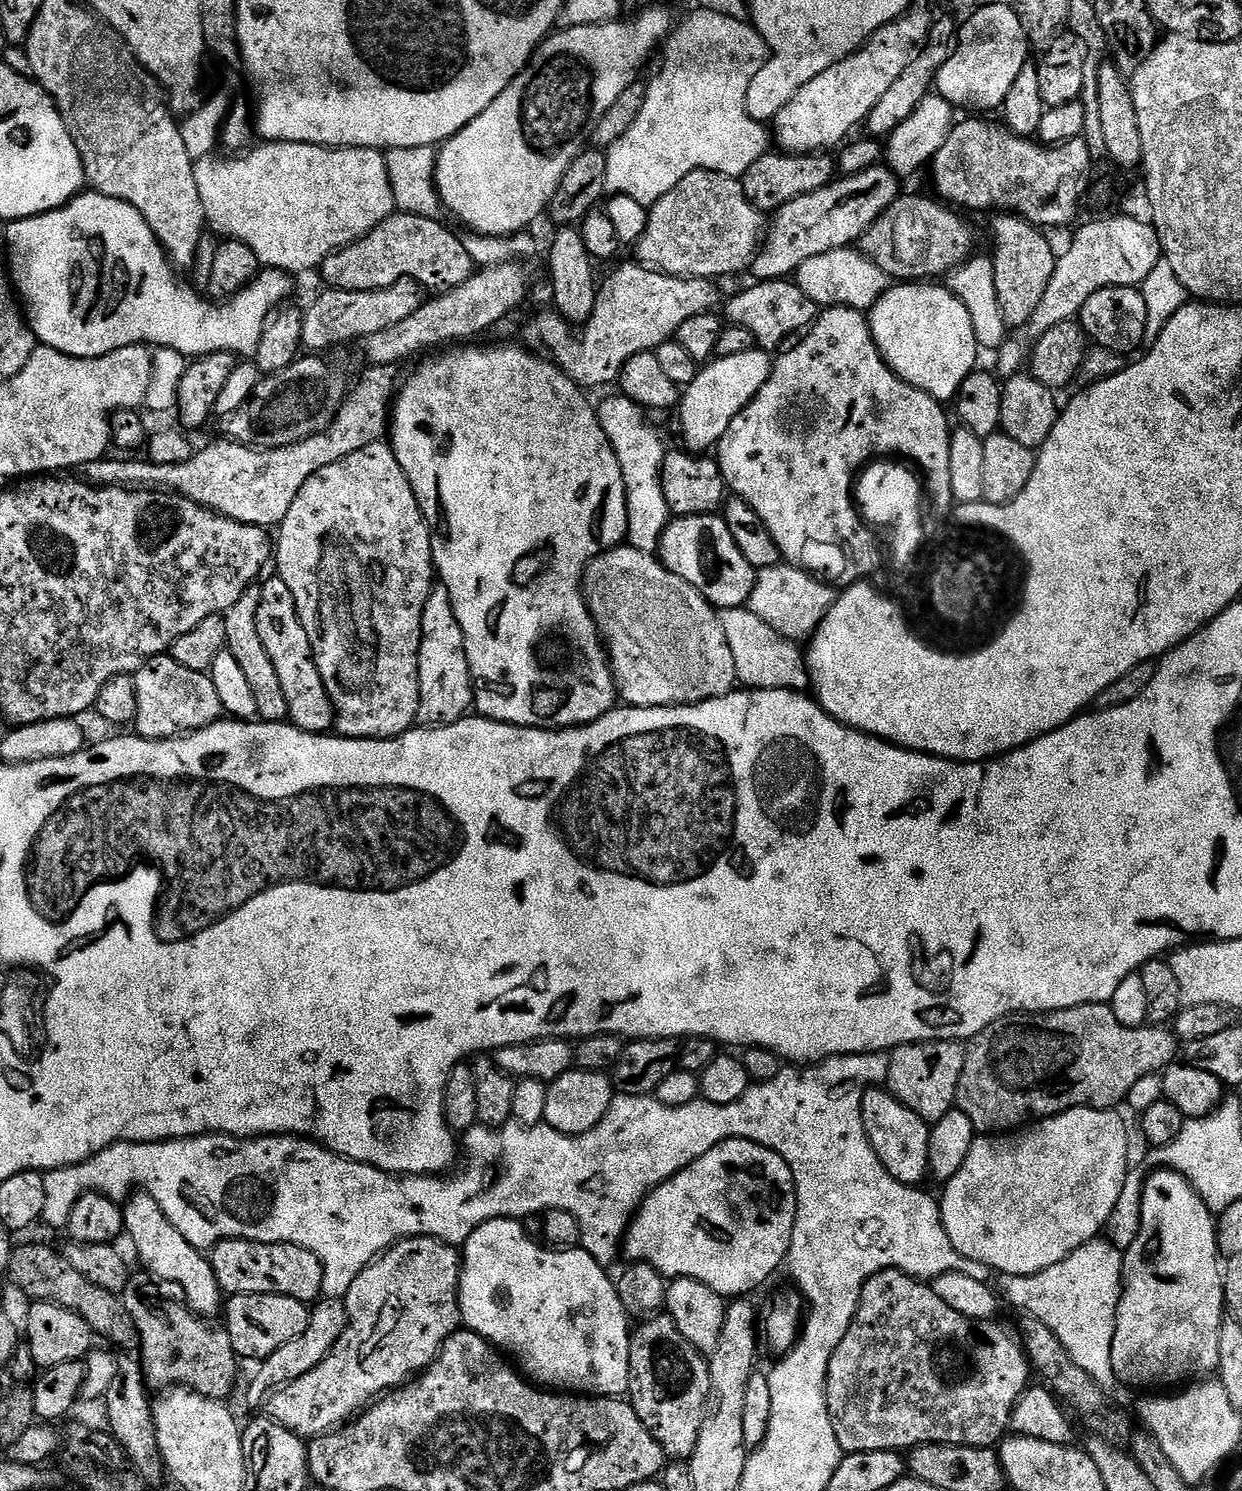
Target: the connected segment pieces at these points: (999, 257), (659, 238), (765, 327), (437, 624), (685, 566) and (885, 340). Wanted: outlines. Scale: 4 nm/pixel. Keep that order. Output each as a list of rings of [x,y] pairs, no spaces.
[[[1015,214],[997,216],[1000,217],[992,224],[992,240],[996,243],[992,265],[994,284],[998,286],[998,302],[1009,329],[1023,329],[1032,317],[1032,312],[1038,310],[1042,294],[1046,294],[1046,286],[1050,286],[1050,278],[1054,278],[1058,252],[1052,249],[1051,242],[1044,237],[1047,235],[1030,221],[1021,220]]]
[[[698,170],[697,172],[686,174],[686,178],[682,178],[682,182],[678,182],[678,186],[674,186],[674,190],[670,190],[670,194],[666,194],[657,204],[648,208],[646,234],[634,246],[635,259],[643,264],[645,268],[653,268],[654,271],[664,272],[667,276],[683,276],[685,280],[712,280],[717,278],[716,276],[732,276],[735,272],[747,273],[751,269],[752,261],[755,260],[757,252],[762,247],[762,237],[765,235],[765,232],[765,217],[748,201],[737,177],[727,176],[721,172]]]
[[[791,279],[766,280],[753,283],[753,288],[740,292],[728,305],[723,305],[723,315],[729,325],[745,328],[754,334],[757,345],[772,354],[781,347],[783,340],[791,341],[792,335],[811,328],[818,315],[818,306]]]
[[[439,582],[433,583],[430,598],[426,598],[426,610],[422,610],[418,678],[420,701],[416,718],[423,727],[445,728],[473,711],[473,683],[470,662],[466,658],[466,638],[462,626],[458,626],[458,614],[454,614],[454,602],[450,602],[450,590]]]
[[[720,514],[669,519],[660,539],[658,556],[664,567],[690,582],[717,610],[745,607],[756,585],[757,569],[746,562],[742,550],[738,550],[738,542],[730,534],[730,526],[726,526]]]
[[[900,282],[880,296],[878,302],[867,313],[868,325],[872,331],[874,342],[878,346],[878,350],[882,354],[882,358],[892,368],[892,372],[896,376],[901,376],[906,383],[914,386],[918,390],[922,390],[926,394],[930,394],[936,400],[948,402],[956,395],[956,391],[962,386],[962,382],[966,382],[966,378],[971,372],[977,371],[976,352],[978,353],[978,345],[974,338],[974,326],[970,322],[970,314],[966,314],[966,306],[962,306],[962,302],[947,287],[939,288],[936,282]]]

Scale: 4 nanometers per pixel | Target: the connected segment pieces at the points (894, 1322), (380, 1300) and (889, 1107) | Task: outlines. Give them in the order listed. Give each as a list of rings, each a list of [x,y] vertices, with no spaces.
[[[891,1268],[871,1276],[864,1284],[858,1310],[854,1314],[850,1330],[846,1330],[846,1338],[838,1342],[838,1350],[834,1352],[834,1358],[830,1362],[826,1382],[830,1422],[834,1422],[834,1434],[838,1438],[841,1453],[873,1452],[874,1450],[903,1453],[905,1450],[917,1448],[919,1444],[961,1444],[975,1448],[999,1445],[1009,1431],[1014,1406],[1030,1387],[1030,1381],[1028,1381],[1030,1365],[1020,1336],[1013,1329],[1011,1332],[1006,1325],[996,1323],[992,1320],[977,1322],[958,1314],[958,1310],[950,1310],[950,1306],[946,1306],[946,1302],[942,1302],[942,1298],[938,1298],[938,1294],[934,1294],[934,1290],[925,1281],[917,1280],[915,1276],[907,1276],[898,1268]]]
[[[433,1236],[401,1240],[377,1256],[342,1297],[348,1315],[342,1338],[310,1374],[302,1374],[268,1397],[270,1419],[301,1438],[325,1436],[343,1428],[385,1392],[419,1376],[435,1362],[444,1341],[461,1327],[461,1267],[461,1253]]]
[[[873,1086],[862,1098],[862,1118],[866,1126],[866,1134],[870,1138],[870,1146],[874,1146],[874,1154],[878,1154],[878,1162],[886,1166],[888,1173],[898,1182],[909,1186],[923,1185],[923,1180],[929,1179],[928,1147],[930,1146],[930,1125],[914,1110],[902,1106],[902,1102],[895,1100],[884,1086]]]

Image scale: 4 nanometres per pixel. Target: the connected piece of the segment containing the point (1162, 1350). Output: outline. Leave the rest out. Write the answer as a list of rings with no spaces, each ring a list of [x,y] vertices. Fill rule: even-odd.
[[[1167,1170],[1153,1171],[1144,1181],[1144,1189],[1140,1191],[1140,1229],[1134,1238],[1134,1242],[1124,1252],[1124,1287],[1120,1294],[1120,1305],[1116,1311],[1116,1333],[1114,1334],[1114,1346],[1112,1347],[1112,1365],[1114,1366],[1114,1374],[1117,1381],[1122,1385],[1129,1384],[1132,1388],[1148,1388],[1144,1390],[1152,1390],[1155,1384],[1180,1384],[1195,1381],[1197,1378],[1208,1378],[1213,1375],[1220,1367],[1220,1355],[1218,1354],[1218,1342],[1220,1341],[1220,1327],[1223,1326],[1226,1319],[1226,1305],[1224,1303],[1224,1278],[1222,1275],[1221,1265],[1216,1265],[1218,1261],[1218,1249],[1216,1247],[1216,1220],[1214,1214],[1206,1206],[1206,1202],[1202,1202],[1202,1198],[1194,1190],[1194,1186],[1190,1186],[1190,1182],[1182,1174],[1177,1172],[1169,1172]]]

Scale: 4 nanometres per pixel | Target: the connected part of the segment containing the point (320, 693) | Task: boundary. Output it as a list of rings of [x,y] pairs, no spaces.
[[[273,575],[272,580],[266,580],[260,588],[260,605],[256,615],[258,635],[262,638],[262,646],[266,646],[266,654],[270,654],[270,662],[274,662],[274,670],[278,670],[278,678],[282,678],[288,720],[304,732],[331,733],[336,723],[336,711],[326,694],[326,686],[322,686],[318,666],[312,657],[310,638],[306,638],[306,630],[298,618],[294,594],[290,594],[290,586],[282,582],[280,575]]]

